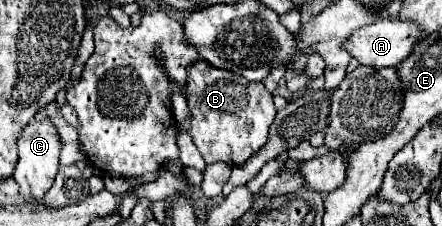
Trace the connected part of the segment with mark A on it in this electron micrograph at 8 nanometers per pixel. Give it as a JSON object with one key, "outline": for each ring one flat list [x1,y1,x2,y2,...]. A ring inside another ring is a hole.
{"outline":[[380,19,376,23,370,23,352,31,352,35,342,43,342,49,348,51,350,57,354,57,360,65,368,65,374,69,396,67,410,55,410,49,414,47,418,37,420,37,420,29,412,21,406,23,400,19]]}

